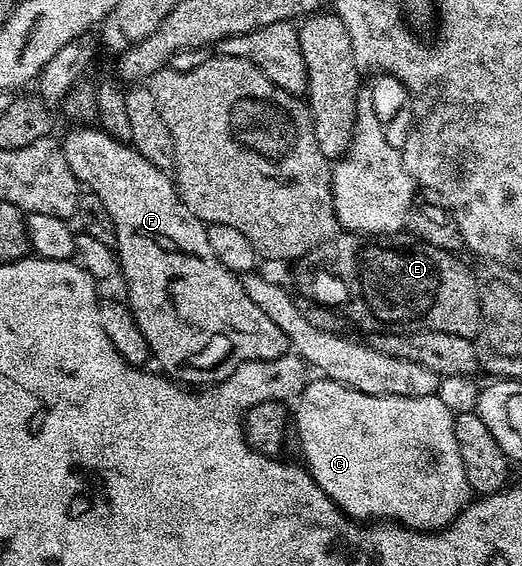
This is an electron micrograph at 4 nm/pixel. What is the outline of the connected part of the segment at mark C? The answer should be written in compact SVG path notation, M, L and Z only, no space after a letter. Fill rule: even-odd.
M327 378L311 379L306 385L306 389L297 393L298 405L292 408L292 422L298 430L298 444L302 447L301 459L311 476L336 502L336 506L346 516L359 522L397 522L405 528L415 528L418 532L436 532L440 528L447 528L460 513L463 508L470 503L472 493L468 486L468 477L464 474L464 462L460 462L460 446L456 446L456 434L454 433L454 416L446 411L444 402L440 402L438 395L428 397L400 397L384 396L374 397L372 394L361 393L351 387L346 387L340 381L329 380Z

